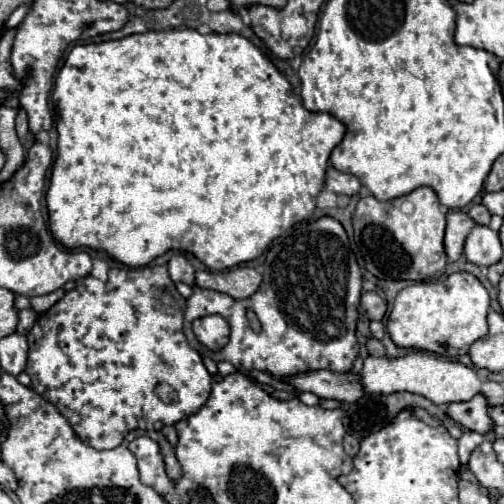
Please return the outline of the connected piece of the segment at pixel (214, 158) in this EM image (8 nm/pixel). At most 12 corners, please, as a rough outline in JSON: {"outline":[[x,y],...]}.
{"outline":[[240,34],[78,44],[50,230],[250,262],[344,124]]}

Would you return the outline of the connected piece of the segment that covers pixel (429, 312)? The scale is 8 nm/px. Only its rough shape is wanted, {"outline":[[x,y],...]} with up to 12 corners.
{"outline":[[468,272],[414,282],[386,328],[398,348],[468,354],[488,290]]}

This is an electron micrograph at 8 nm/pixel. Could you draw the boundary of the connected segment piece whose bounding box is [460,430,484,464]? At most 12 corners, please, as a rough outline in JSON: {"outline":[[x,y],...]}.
{"outline":[[470,432],[460,436],[460,460],[468,462],[482,440],[482,434]]}

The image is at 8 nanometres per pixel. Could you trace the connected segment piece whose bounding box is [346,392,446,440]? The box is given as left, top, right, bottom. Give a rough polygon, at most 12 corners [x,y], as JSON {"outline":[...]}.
{"outline":[[410,392],[366,394],[350,404],[346,428],[366,438],[406,408],[424,408],[446,420],[446,412]]}

